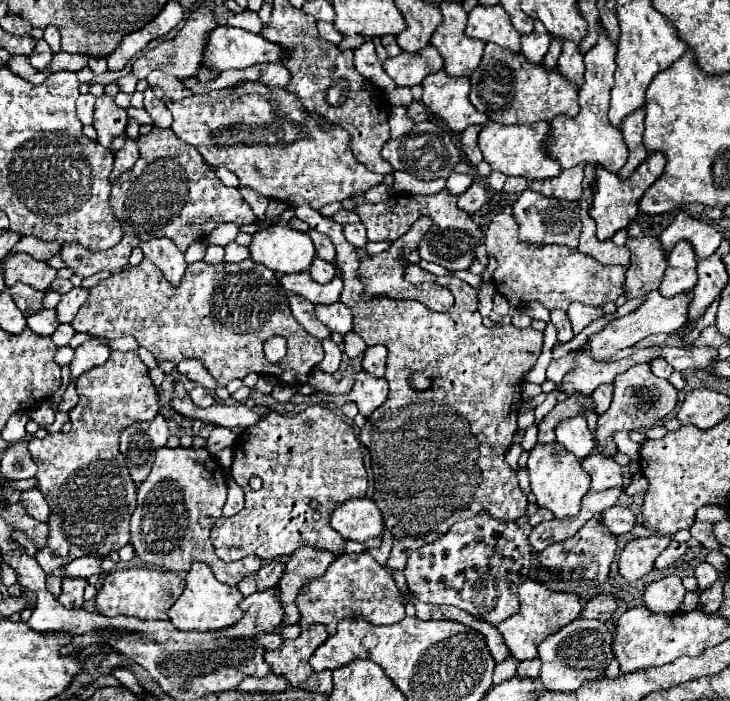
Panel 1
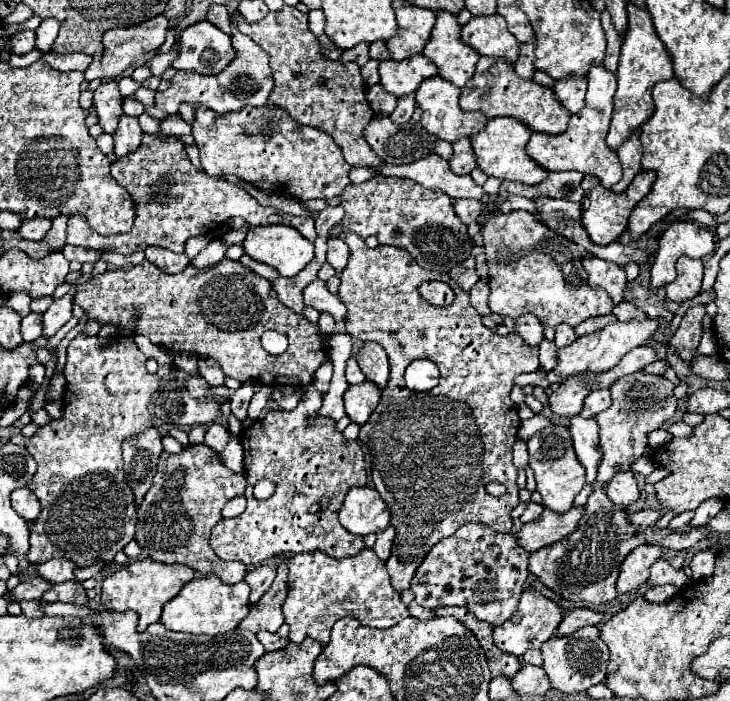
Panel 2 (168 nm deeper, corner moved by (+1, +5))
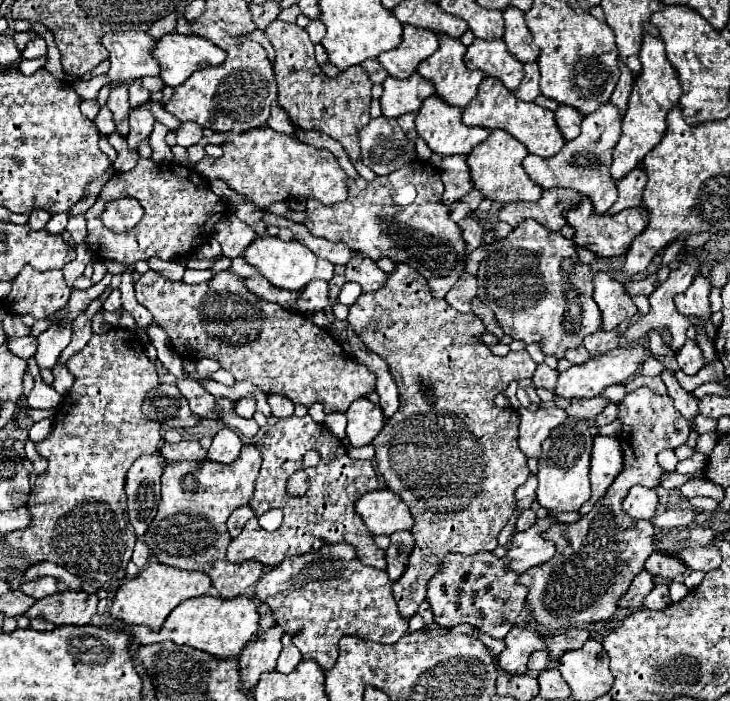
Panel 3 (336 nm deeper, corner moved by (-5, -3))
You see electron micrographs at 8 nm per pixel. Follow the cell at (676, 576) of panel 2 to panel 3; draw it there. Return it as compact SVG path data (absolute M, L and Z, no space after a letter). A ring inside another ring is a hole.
M664 582L656 584L654 590L646 596L644 600L644 608L648 610L664 610L666 606L670 606L670 594L668 594L668 586Z

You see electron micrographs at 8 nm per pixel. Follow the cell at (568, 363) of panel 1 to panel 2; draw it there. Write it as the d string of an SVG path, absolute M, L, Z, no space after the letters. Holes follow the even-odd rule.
M648 318L642 322L614 322L612 326L606 326L604 330L598 330L596 334L586 334L580 336L576 342L572 342L566 348L558 350L558 364L554 368L554 372L558 376L572 376L572 374L580 374L580 372L592 372L592 374L600 374L610 370L612 366L616 366L624 354L628 354L632 348L642 346L652 332L656 330L658 322Z

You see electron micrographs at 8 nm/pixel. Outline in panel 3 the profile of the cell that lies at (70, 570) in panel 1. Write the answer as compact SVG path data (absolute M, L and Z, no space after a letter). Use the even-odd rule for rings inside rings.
M54 576L36 578L32 582L26 582L22 586L22 592L28 594L28 596L32 596L32 598L44 598L44 596L50 596L50 594L58 592L58 580Z

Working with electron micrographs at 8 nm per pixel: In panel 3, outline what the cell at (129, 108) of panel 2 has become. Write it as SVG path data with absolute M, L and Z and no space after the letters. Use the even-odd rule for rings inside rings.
M134 80L134 84L130 84L128 90L130 90L130 106L132 108L138 108L150 100L150 92L140 86L140 80Z

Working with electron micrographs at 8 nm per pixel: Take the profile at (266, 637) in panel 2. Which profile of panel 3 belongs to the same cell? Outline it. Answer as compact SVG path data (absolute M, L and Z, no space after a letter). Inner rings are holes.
M296 646L282 648L282 652L280 652L280 656L278 656L276 670L278 670L278 672L288 674L288 672L292 672L292 670L298 666L298 662L300 662L300 660L302 660L302 656L300 656L300 650L298 650Z

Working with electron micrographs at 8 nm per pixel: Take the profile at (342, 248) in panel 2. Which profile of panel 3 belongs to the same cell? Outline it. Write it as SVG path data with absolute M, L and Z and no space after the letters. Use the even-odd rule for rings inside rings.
M352 252L344 276L346 280L358 282L364 292L374 292L386 282L386 274L376 266L376 262L366 254L358 254L358 252Z

